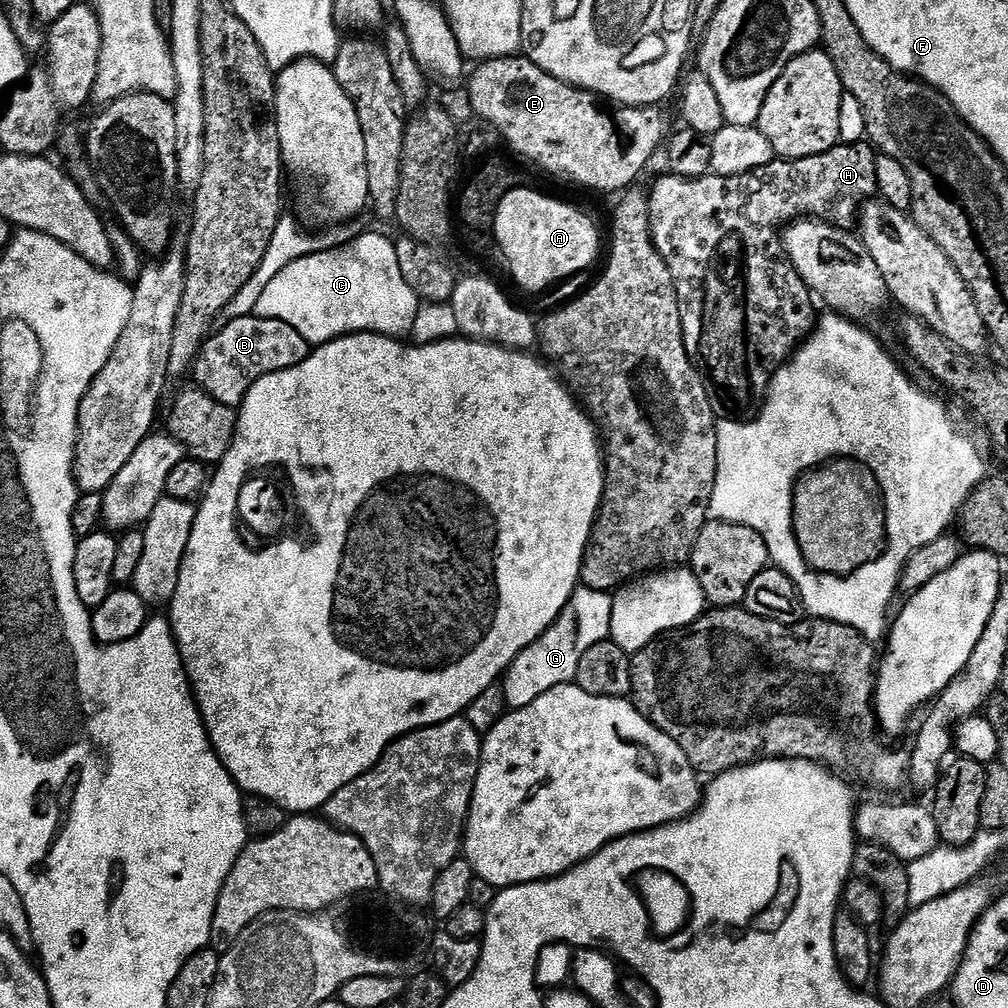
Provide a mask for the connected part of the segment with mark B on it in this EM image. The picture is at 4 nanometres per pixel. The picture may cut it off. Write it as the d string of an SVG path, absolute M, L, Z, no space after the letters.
M250 315L225 323L221 328L217 336L209 335L204 341L194 363L195 383L231 408L244 403L244 395L258 378L298 366L314 351L298 330L274 318Z

